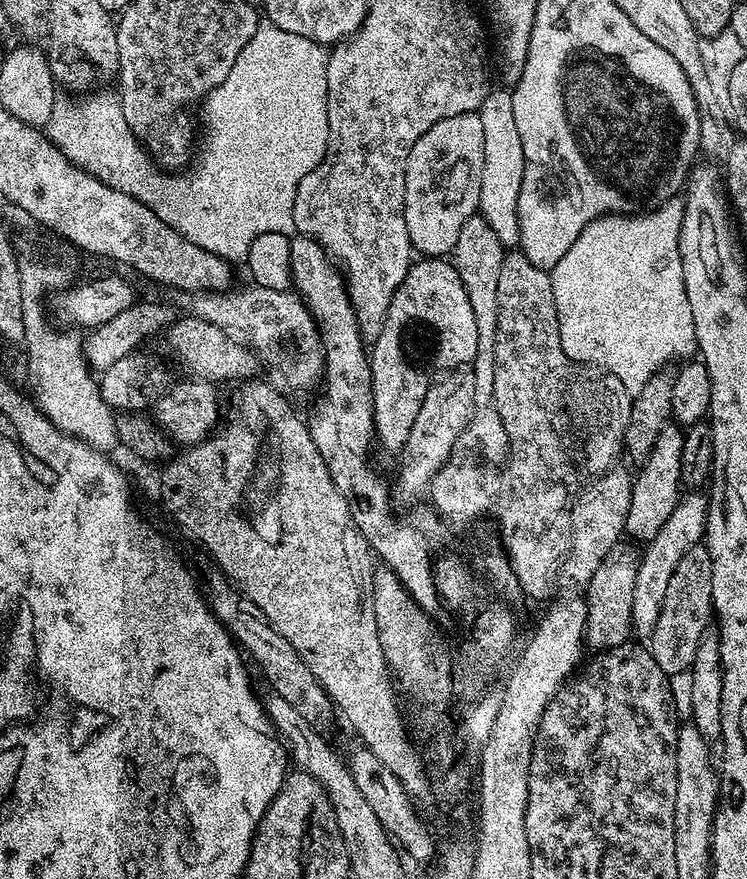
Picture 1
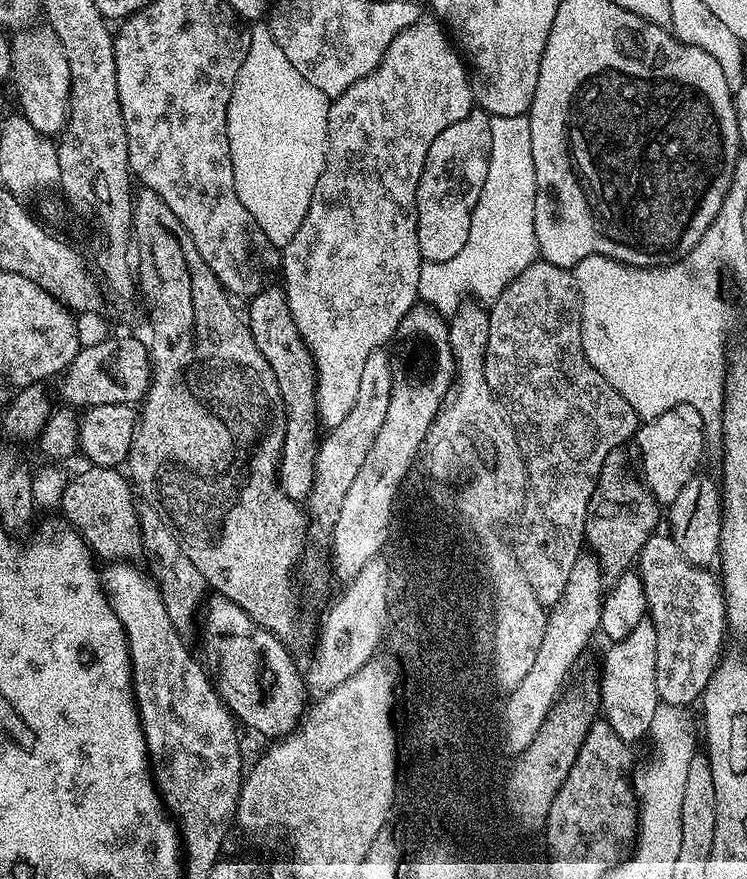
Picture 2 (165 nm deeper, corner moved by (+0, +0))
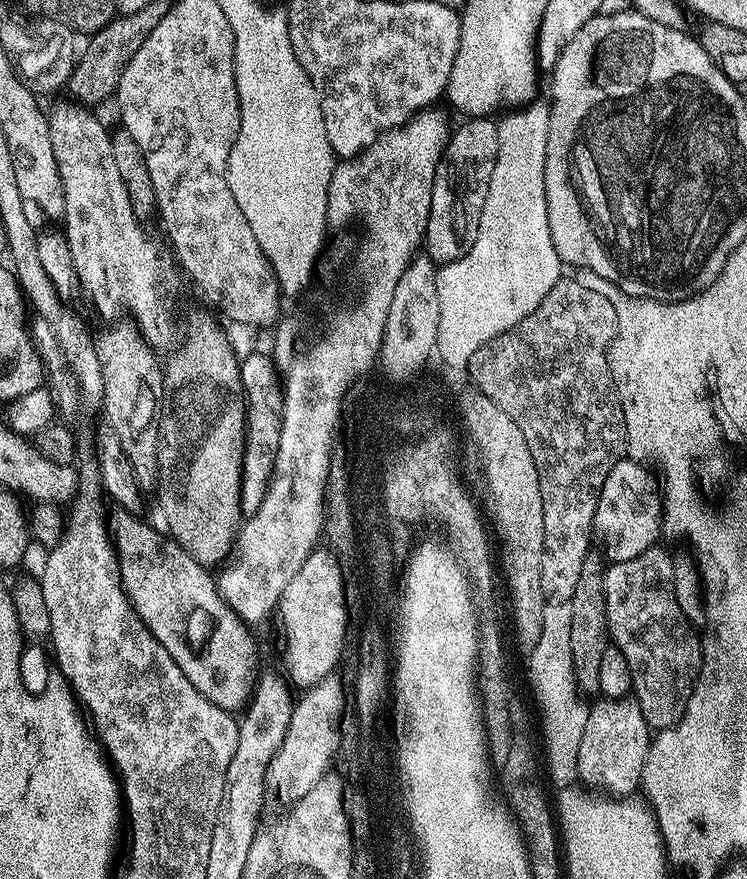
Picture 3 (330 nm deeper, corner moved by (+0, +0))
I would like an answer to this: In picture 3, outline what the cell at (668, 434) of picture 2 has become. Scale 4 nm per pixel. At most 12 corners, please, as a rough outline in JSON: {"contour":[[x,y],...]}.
{"contour":[[622,458],[596,507],[594,536],[612,564],[662,536],[662,492]]}

